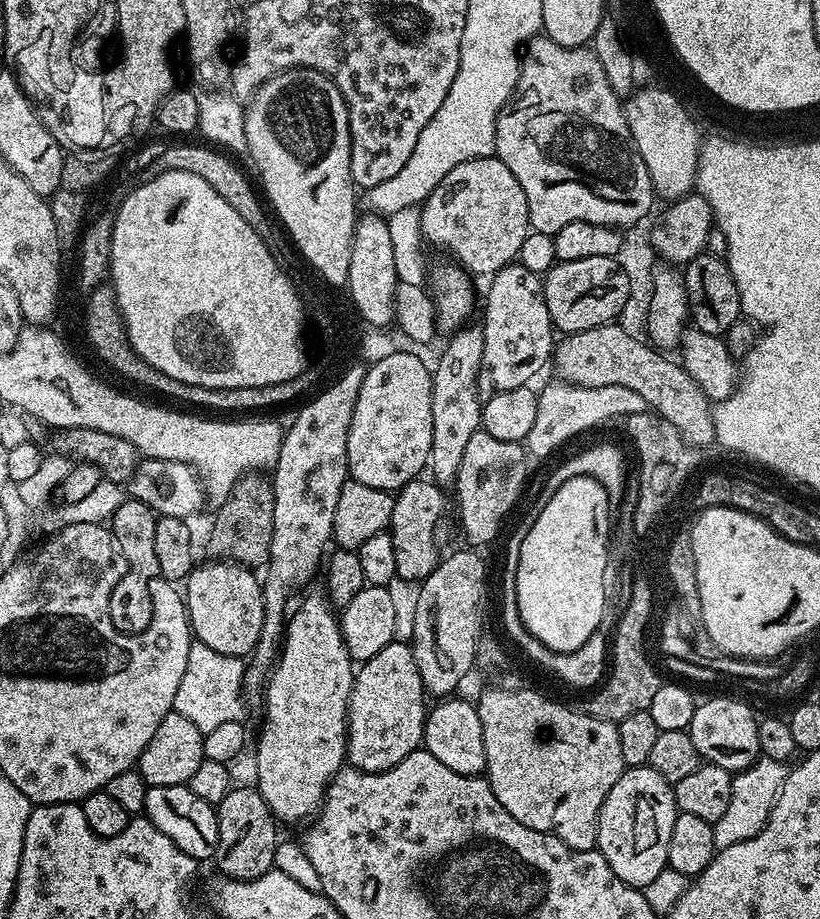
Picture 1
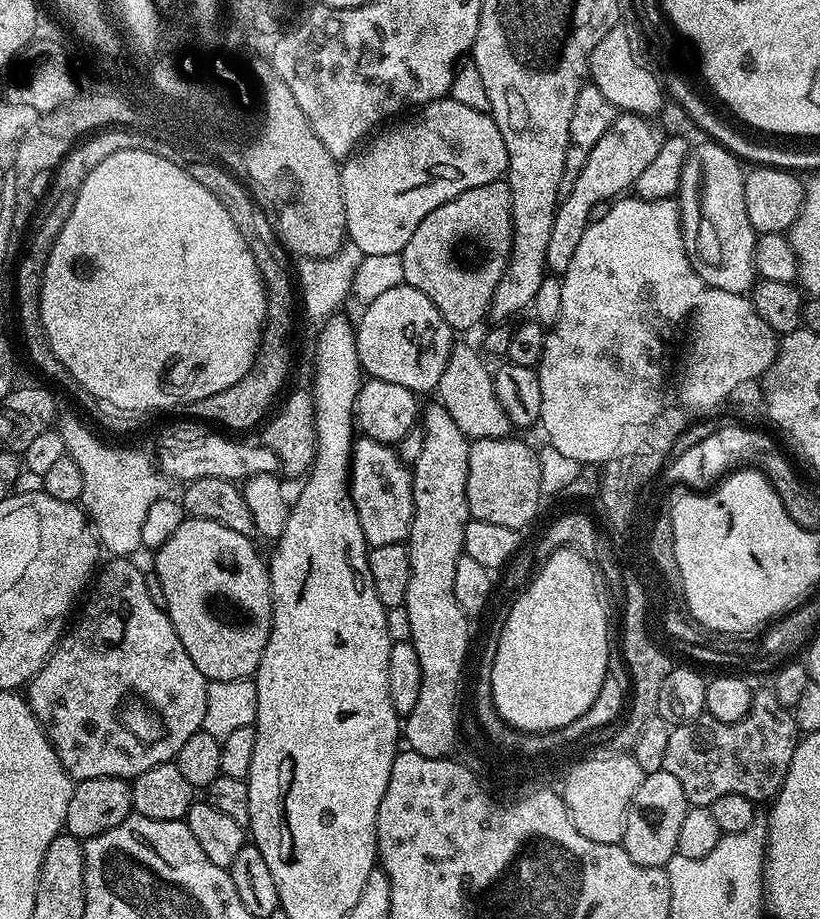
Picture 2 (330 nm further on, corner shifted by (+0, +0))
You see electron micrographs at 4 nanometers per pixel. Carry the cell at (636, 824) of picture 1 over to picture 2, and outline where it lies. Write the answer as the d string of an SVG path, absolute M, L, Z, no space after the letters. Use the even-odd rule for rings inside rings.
M663 770L647 773L630 802L628 813L624 815L622 843L626 854L630 854L636 864L664 868L668 860L676 855L678 829L689 807L686 794L682 794L682 785L678 783L678 778L674 778L674 774Z

